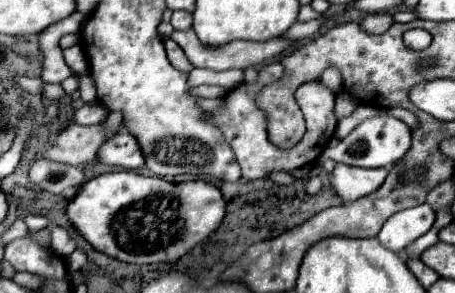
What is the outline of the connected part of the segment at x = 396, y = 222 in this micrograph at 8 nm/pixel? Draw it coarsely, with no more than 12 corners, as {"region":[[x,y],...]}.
{"region":[[423,203],[391,215],[377,239],[401,253],[433,227]]}

